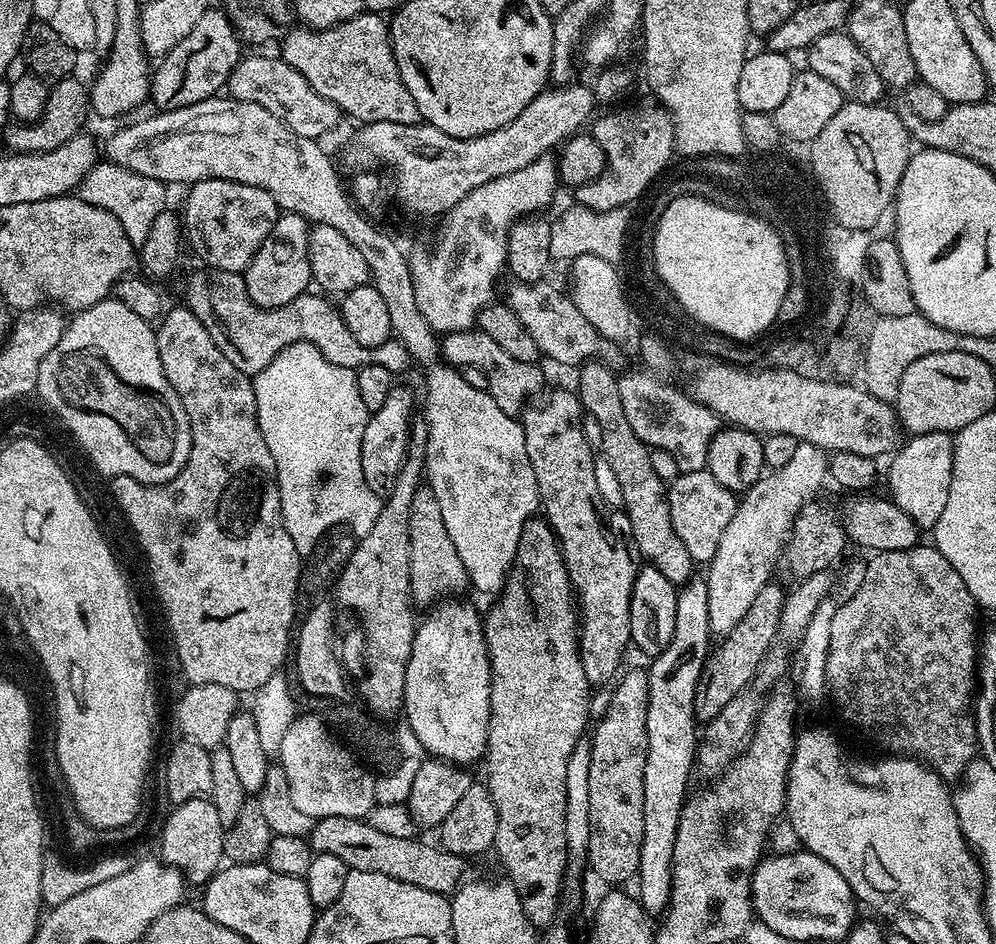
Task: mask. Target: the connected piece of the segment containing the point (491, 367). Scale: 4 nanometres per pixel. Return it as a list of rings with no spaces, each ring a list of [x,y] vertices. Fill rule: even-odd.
[[[479,328],[447,333],[442,340],[443,359],[456,368],[475,367],[484,371],[487,391],[506,414],[517,417],[527,400],[537,397],[544,384],[544,374],[535,363],[521,362],[513,358],[494,338]]]

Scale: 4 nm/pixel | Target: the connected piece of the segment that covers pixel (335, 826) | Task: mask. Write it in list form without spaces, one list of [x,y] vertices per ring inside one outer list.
[[[341,815],[319,817],[312,828],[308,837],[309,844],[315,853],[330,853],[346,862],[348,868],[369,871],[370,873],[385,874],[387,877],[395,878],[400,882],[419,886],[424,890],[430,890],[431,893],[442,893],[451,895],[460,887],[464,876],[465,857],[456,856],[452,852],[446,851],[439,845],[426,844],[417,837],[400,837],[389,834],[383,834],[377,828],[374,828],[369,821],[365,819],[342,818]]]

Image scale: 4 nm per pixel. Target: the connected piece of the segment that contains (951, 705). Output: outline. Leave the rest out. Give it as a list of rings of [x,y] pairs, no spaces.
[[[917,543],[915,548],[907,548],[906,550],[890,550],[889,552],[877,552],[866,563],[866,578],[862,581],[862,586],[858,586],[858,594],[854,594],[854,598],[850,598],[850,602],[836,605],[836,613],[831,619],[831,633],[829,652],[826,654],[825,678],[827,680],[827,691],[830,693],[830,700],[836,703],[836,708],[853,724],[856,728],[880,728],[880,740],[888,747],[887,751],[892,754],[902,756],[910,756],[927,764],[928,767],[934,769],[939,776],[946,782],[956,782],[961,779],[966,770],[966,766],[971,760],[977,759],[978,745],[976,742],[976,718],[974,715],[974,693],[978,688],[978,632],[976,636],[976,612],[978,613],[978,605],[974,597],[971,596],[970,590],[967,589],[966,583],[962,582],[961,575],[958,574],[954,567],[950,566],[950,562],[942,556],[942,554],[931,543]]]

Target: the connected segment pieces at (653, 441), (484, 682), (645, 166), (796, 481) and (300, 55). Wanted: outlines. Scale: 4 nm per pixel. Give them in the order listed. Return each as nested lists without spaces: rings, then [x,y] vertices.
[[[640,368],[618,379],[618,395],[622,398],[622,410],[630,422],[634,434],[649,449],[660,449],[670,454],[680,472],[703,472],[708,467],[708,451],[714,434],[718,431],[718,418],[706,406],[702,406],[687,391],[675,388],[664,380],[660,372]]]
[[[445,598],[431,609],[432,612],[423,621],[416,625],[414,642],[410,650],[410,662],[406,666],[406,686],[404,687],[404,706],[402,709],[403,719],[408,719],[408,728],[412,731],[412,736],[425,748],[429,757],[437,760],[447,760],[457,766],[472,766],[475,760],[483,761],[488,750],[488,723],[490,722],[490,658],[488,657],[488,647],[484,637],[484,622],[481,613],[476,613],[468,604],[463,604],[460,598]]]
[[[647,98],[641,104],[628,104],[625,108],[616,108],[605,116],[597,115],[590,124],[590,134],[602,146],[606,154],[606,166],[602,174],[594,182],[584,184],[575,189],[575,203],[581,208],[593,208],[599,212],[622,208],[631,205],[631,200],[636,200],[644,191],[647,193],[653,187],[656,175],[671,162],[676,152],[676,139],[674,138],[674,122],[667,110],[661,106],[659,100]]]
[[[801,442],[798,450],[794,450],[790,462],[786,462],[786,466],[771,469],[739,497],[734,518],[730,518],[730,526],[726,526],[726,534],[722,534],[722,542],[718,542],[714,558],[706,565],[710,630],[713,637],[723,638],[730,630],[734,630],[734,626],[742,620],[746,610],[750,610],[758,590],[762,590],[762,586],[766,586],[773,579],[772,567],[777,567],[784,544],[792,533],[794,518],[804,504],[811,504],[817,499],[816,491],[823,486],[824,480],[826,484],[829,479],[828,457],[829,453],[823,452],[818,446]]]
[[[363,12],[361,16],[350,18],[332,28],[319,30],[296,26],[284,35],[279,48],[279,59],[294,66],[294,70],[298,70],[298,74],[302,74],[302,78],[306,78],[306,82],[310,82],[310,86],[314,86],[314,90],[322,94],[322,98],[338,105],[345,117],[353,116],[354,119],[360,120],[361,125],[421,123],[418,105],[414,103],[414,98],[410,98],[410,90],[406,90],[402,74],[398,74],[398,62],[394,58],[390,28],[383,15]]]

